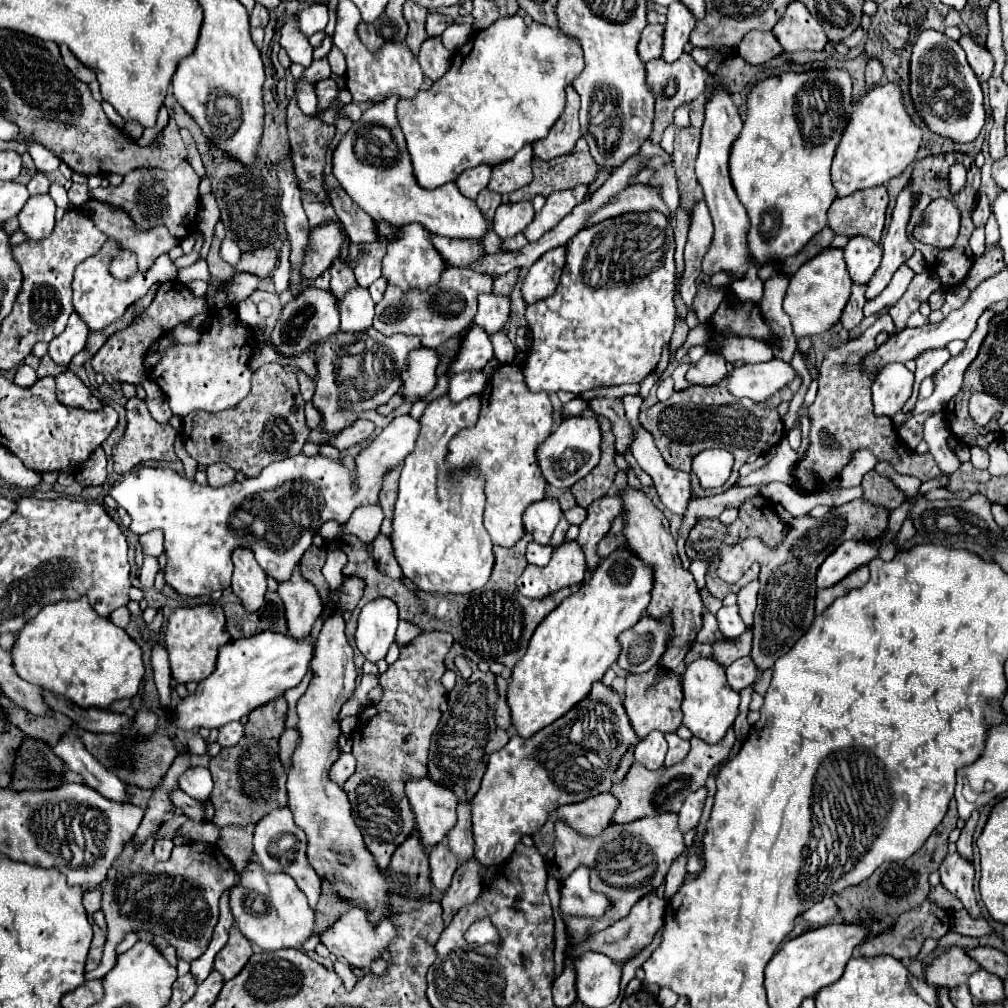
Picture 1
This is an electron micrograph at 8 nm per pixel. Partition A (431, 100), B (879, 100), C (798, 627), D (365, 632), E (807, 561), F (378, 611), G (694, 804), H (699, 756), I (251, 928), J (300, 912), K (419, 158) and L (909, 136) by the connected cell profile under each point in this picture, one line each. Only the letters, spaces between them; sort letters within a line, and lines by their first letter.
A K
B L
C E
D F
G
H
I J

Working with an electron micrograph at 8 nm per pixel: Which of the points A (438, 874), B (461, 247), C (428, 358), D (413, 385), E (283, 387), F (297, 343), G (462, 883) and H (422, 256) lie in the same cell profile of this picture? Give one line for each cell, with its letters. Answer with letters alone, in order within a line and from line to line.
A
B
C D
E
F
G
H

